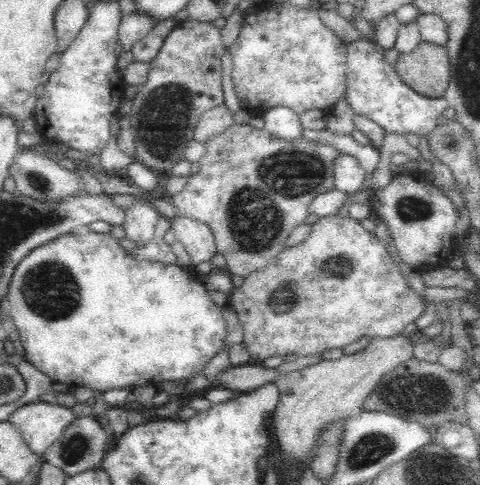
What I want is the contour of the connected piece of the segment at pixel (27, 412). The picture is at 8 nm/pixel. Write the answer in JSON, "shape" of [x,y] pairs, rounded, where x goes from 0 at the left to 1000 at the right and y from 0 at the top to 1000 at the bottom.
{"shape":[[[75,825],[29,843],[17,868],[46,897],[63,928],[88,940],[90,932],[96,932],[96,926],[108,920],[110,911],[127,903],[154,862],[150,845],[135,833],[121,833],[117,827],[102,831]]]}

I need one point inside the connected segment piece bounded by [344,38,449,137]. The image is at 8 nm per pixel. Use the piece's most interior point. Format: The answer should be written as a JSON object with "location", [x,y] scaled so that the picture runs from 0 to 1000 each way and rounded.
{"location":[777,184]}

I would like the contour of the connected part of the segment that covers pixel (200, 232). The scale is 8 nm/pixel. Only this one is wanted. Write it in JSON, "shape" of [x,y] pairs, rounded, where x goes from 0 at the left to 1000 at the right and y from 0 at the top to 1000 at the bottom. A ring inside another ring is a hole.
{"shape":[[[369,443],[350,456],[358,464],[365,495],[379,501],[398,532],[398,553],[438,538],[452,522],[446,480],[429,462]]]}

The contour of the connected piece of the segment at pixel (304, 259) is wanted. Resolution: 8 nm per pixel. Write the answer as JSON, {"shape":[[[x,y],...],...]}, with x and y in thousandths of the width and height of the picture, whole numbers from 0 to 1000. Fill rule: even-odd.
{"shape":[[[727,443],[663,447],[656,462],[648,464],[648,476],[638,495],[627,501],[596,509],[573,534],[571,540],[558,542],[546,557],[517,567],[508,573],[506,586],[496,594],[485,594],[475,606],[477,635],[492,641],[492,652],[506,676],[506,707],[515,713],[525,746],[542,748],[560,736],[592,736],[596,732],[619,732],[623,736],[654,734],[665,736],[675,722],[688,718],[717,718],[717,713],[746,701],[752,693],[810,695],[827,691],[846,676],[854,664],[865,664],[875,649],[888,639],[888,621],[875,612],[842,577],[831,553],[821,546],[817,530],[810,526],[806,511],[794,495],[771,480],[771,464],[763,458],[738,454]]]}

